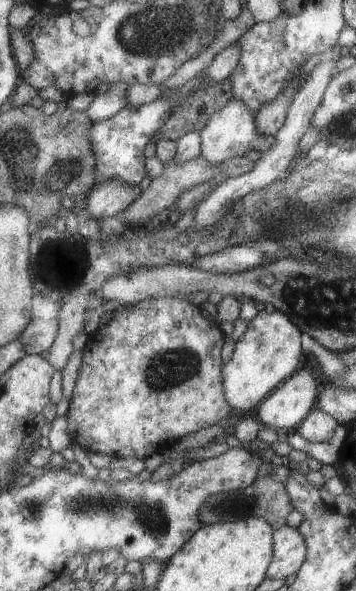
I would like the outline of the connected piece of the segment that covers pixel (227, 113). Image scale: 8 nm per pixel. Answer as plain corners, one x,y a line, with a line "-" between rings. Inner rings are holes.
233,98
233,102
229,102
223,110
219,110
217,114
213,114
213,118
209,120
209,126
201,132
203,134
203,152
201,156
205,156
209,162
213,164
225,164
227,160
239,158
243,154
249,154
251,150
255,152
265,152
267,148
273,146
273,138
271,134
265,134
257,128
257,112
253,112
253,108
249,108
245,102

